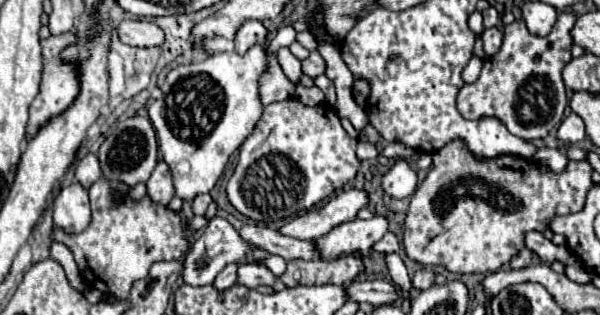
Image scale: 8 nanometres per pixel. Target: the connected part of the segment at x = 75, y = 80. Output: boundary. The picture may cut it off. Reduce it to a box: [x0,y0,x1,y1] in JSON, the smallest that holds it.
[27,32,79,138]

